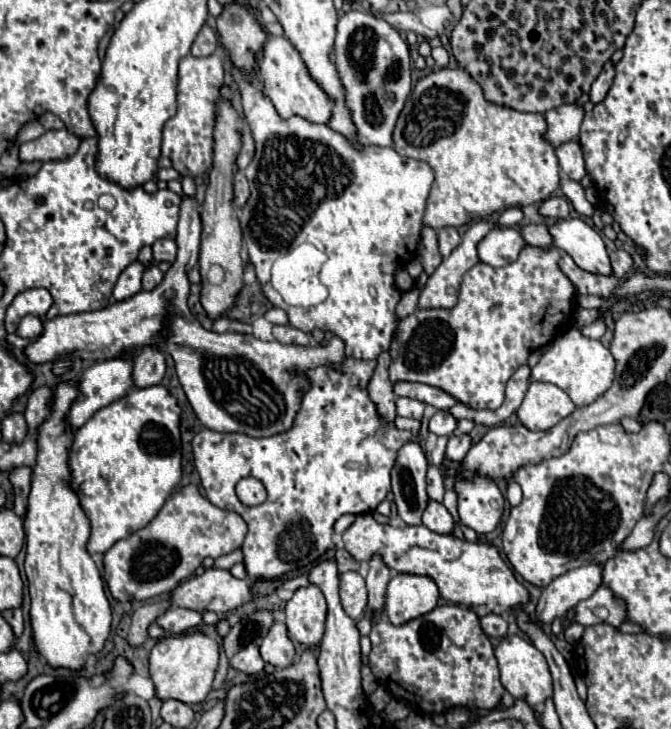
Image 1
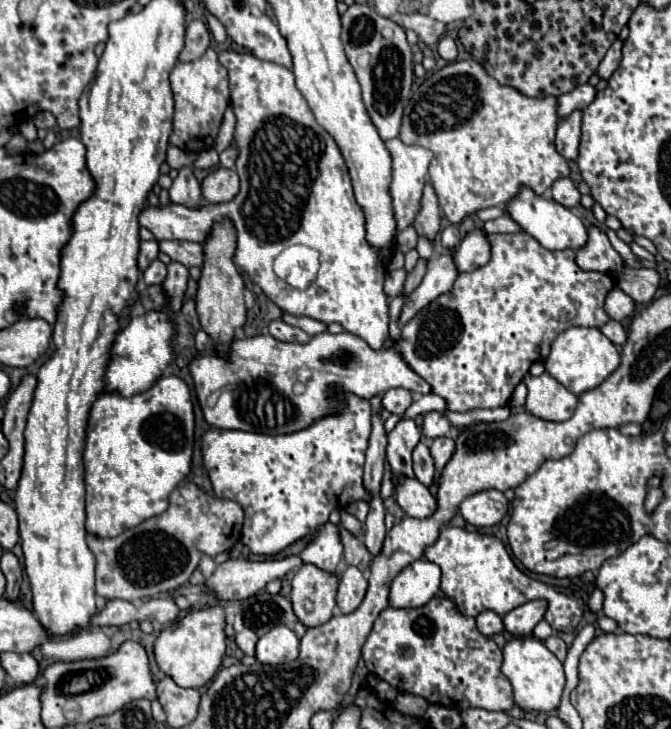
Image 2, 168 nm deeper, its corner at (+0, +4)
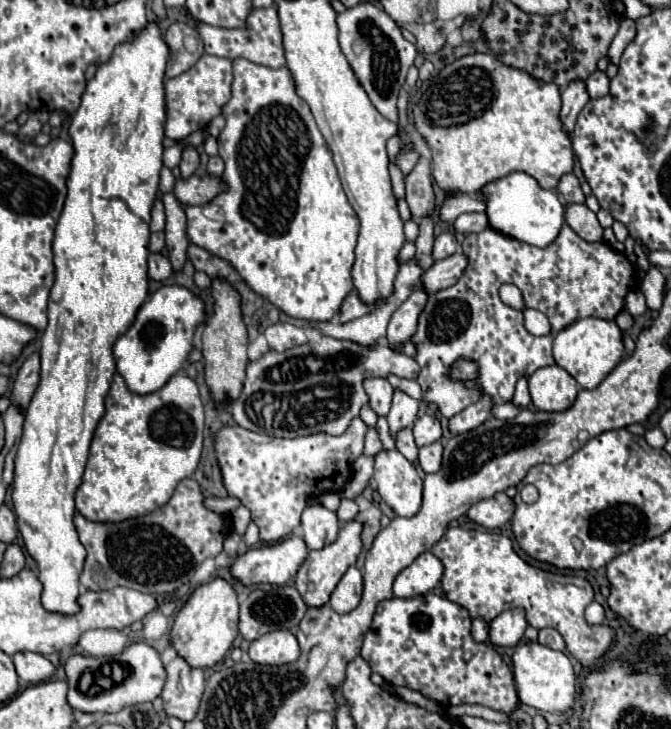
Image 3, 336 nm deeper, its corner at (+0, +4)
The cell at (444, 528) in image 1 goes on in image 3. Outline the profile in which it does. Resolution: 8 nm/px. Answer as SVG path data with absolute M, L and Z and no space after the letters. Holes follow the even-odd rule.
M397 449L381 451L375 457L377 491L383 501L401 517L413 517L421 507L423 481L413 463L409 463Z

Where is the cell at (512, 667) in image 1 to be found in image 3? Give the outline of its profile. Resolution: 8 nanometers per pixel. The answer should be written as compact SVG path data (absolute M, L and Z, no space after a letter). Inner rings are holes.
M521 641L511 657L519 701L549 713L565 713L575 703L575 671L565 653L553 651L535 641Z

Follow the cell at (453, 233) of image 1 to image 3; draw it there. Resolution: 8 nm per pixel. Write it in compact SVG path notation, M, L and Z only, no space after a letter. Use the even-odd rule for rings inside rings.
M443 231L439 237L435 237L435 245L433 245L433 259L445 259L453 253L459 251L459 243L455 239L455 233L451 231Z

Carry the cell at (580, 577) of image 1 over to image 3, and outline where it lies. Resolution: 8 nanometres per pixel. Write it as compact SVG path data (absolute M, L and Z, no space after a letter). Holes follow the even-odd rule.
M519 607L507 609L499 617L495 617L495 621L491 621L489 639L493 645L515 647L523 639L525 629L527 629L525 609L519 609Z

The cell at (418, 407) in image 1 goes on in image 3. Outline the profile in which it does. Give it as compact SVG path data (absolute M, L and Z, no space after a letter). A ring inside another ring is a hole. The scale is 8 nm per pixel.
M367 379L365 391L369 395L369 405L375 409L375 413L385 417L391 409L391 401L393 401L393 393L395 393L395 389L389 385L389 381L387 379Z

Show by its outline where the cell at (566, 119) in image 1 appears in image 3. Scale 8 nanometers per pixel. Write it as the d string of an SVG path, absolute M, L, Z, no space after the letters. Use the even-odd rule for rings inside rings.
M595 71L587 81L585 81L585 87L587 87L587 93L591 99L597 99L597 97L603 97L609 89L609 79L605 73L601 71Z

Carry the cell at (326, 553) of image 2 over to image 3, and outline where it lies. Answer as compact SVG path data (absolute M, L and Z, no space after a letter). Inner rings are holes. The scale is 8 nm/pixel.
M311 505L303 511L301 531L309 551L323 549L339 537L339 519L323 505Z

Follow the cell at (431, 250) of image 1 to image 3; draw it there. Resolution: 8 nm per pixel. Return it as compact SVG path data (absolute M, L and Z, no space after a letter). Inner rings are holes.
M419 159L415 169L405 177L407 187L407 205L411 209L411 215L421 217L433 217L435 213L435 193L433 193L433 177L431 177L431 163L427 159Z

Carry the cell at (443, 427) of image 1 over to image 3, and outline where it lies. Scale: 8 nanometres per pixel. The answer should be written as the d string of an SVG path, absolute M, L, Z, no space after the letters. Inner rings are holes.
M425 413L423 417L419 417L413 425L413 437L415 437L417 447L425 447L425 445L431 445L431 443L439 441L441 439L439 419L431 413Z

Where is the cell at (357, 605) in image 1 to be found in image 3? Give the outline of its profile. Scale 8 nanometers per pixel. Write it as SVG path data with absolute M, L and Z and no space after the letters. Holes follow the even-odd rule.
M349 567L347 573L341 577L339 585L331 593L331 607L337 613L349 613L353 611L363 595L363 575L357 567Z

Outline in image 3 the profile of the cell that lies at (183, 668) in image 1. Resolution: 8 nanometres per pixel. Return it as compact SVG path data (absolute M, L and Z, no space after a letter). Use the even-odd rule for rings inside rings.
M213 579L189 597L173 621L171 629L171 647L183 657L193 669L207 669L223 661L233 639L237 637L237 613L239 603L233 587L223 579Z

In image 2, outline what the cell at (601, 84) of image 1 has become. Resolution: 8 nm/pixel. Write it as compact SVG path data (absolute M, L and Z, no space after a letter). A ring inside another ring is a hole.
M615 39L613 45L609 47L607 55L603 57L601 65L599 65L597 75L599 75L601 79L609 79L609 77L613 75L613 71L619 67L619 61L621 61L621 49L623 49L623 41L621 41L621 39Z

